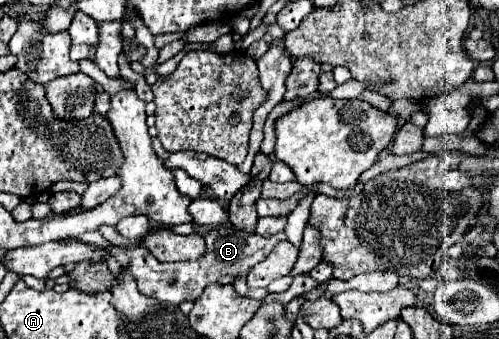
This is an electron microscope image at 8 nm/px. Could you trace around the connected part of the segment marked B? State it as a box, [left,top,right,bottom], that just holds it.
[127,226,287,304]

